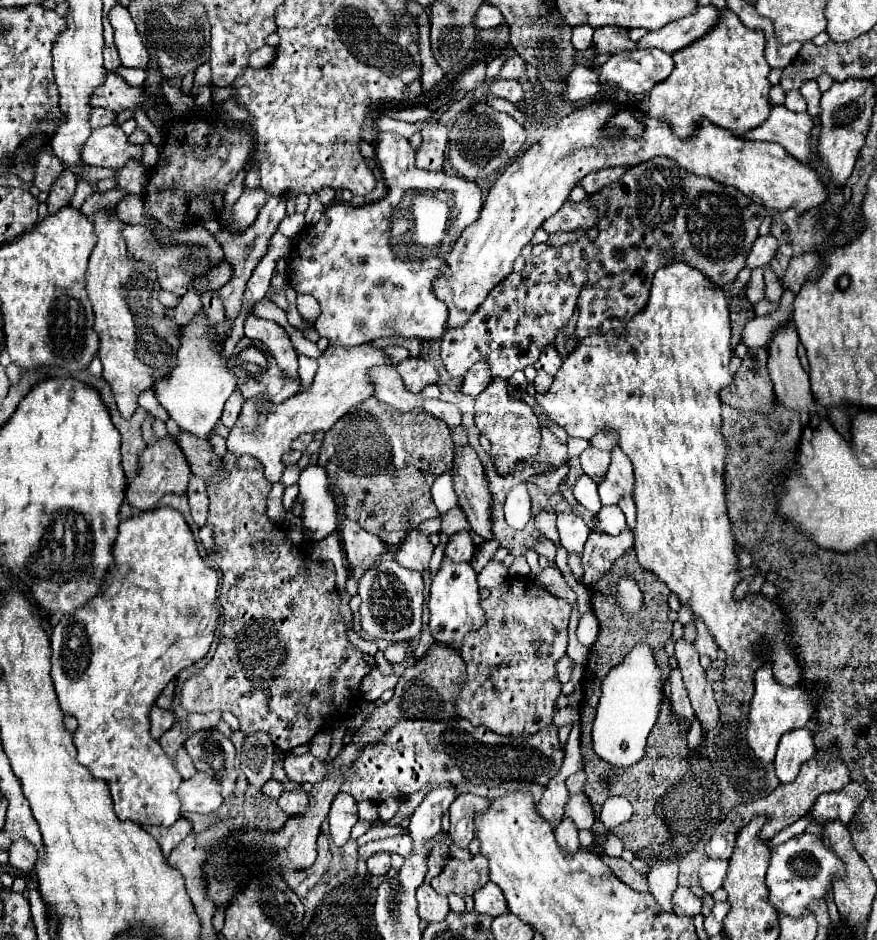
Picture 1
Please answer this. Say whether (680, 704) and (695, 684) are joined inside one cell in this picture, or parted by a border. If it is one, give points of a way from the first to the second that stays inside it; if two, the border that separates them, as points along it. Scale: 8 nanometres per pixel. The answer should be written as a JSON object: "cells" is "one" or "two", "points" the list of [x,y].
{"cells":"two","points":[[678,668],[680,668],[682,679],[684,685],[686,686],[686,691],[689,700],[692,709],[695,713],[695,718]]}

